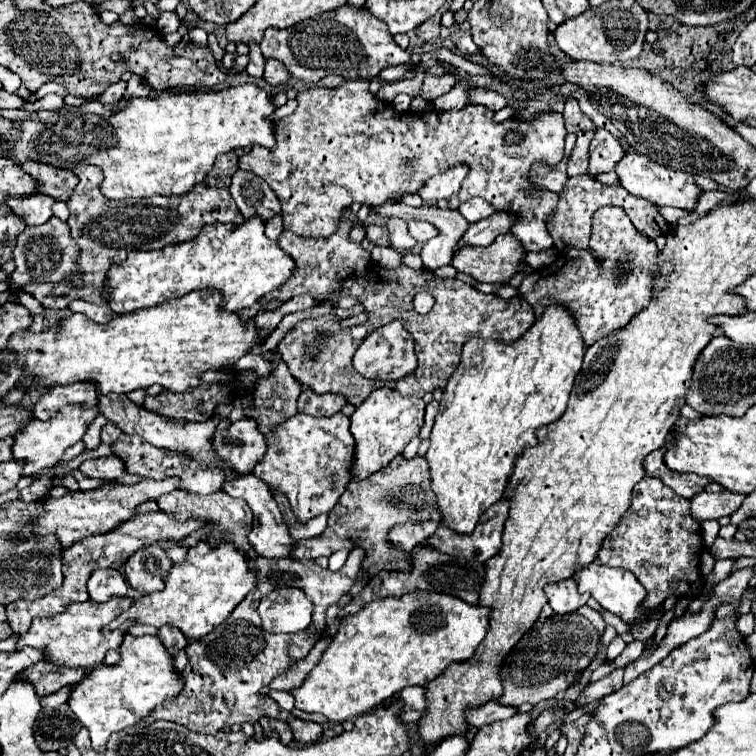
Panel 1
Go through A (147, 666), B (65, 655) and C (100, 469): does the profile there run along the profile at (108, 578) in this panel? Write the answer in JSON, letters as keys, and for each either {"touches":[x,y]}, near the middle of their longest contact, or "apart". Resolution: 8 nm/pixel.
{"A":"apart","B":{"touches":[98,602]},"C":"apart"}

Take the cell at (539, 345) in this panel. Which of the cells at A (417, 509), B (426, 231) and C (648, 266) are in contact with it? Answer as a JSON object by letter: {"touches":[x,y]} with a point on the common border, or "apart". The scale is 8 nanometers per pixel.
{"A":{"touches":[433,489]},"B":"apart","C":{"touches":[573,317]}}

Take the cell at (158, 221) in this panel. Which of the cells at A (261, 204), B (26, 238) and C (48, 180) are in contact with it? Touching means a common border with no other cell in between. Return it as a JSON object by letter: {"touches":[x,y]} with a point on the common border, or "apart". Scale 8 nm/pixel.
{"A":{"touches":[233,197]},"B":{"touches":[76,244]},"C":{"touches":[75,186]}}

